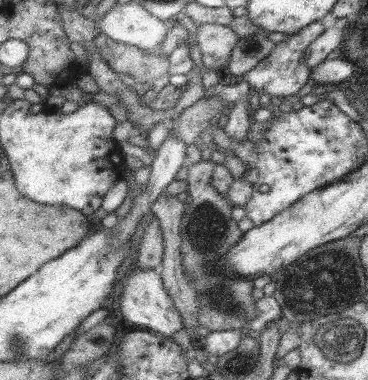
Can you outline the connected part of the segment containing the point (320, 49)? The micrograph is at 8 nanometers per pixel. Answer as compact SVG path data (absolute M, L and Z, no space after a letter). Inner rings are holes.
M345 17L339 18L336 23L324 29L310 44L303 50L301 63L306 65L306 68L314 68L320 64L328 53L337 48L342 40L342 33L346 26Z

